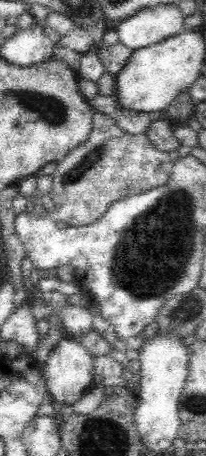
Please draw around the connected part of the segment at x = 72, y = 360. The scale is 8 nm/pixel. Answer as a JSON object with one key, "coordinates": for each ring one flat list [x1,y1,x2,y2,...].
{"coordinates":[[64,336,50,351,43,363,43,376,46,381,48,396,57,407,72,405,86,394,93,384,93,355,76,339]]}

